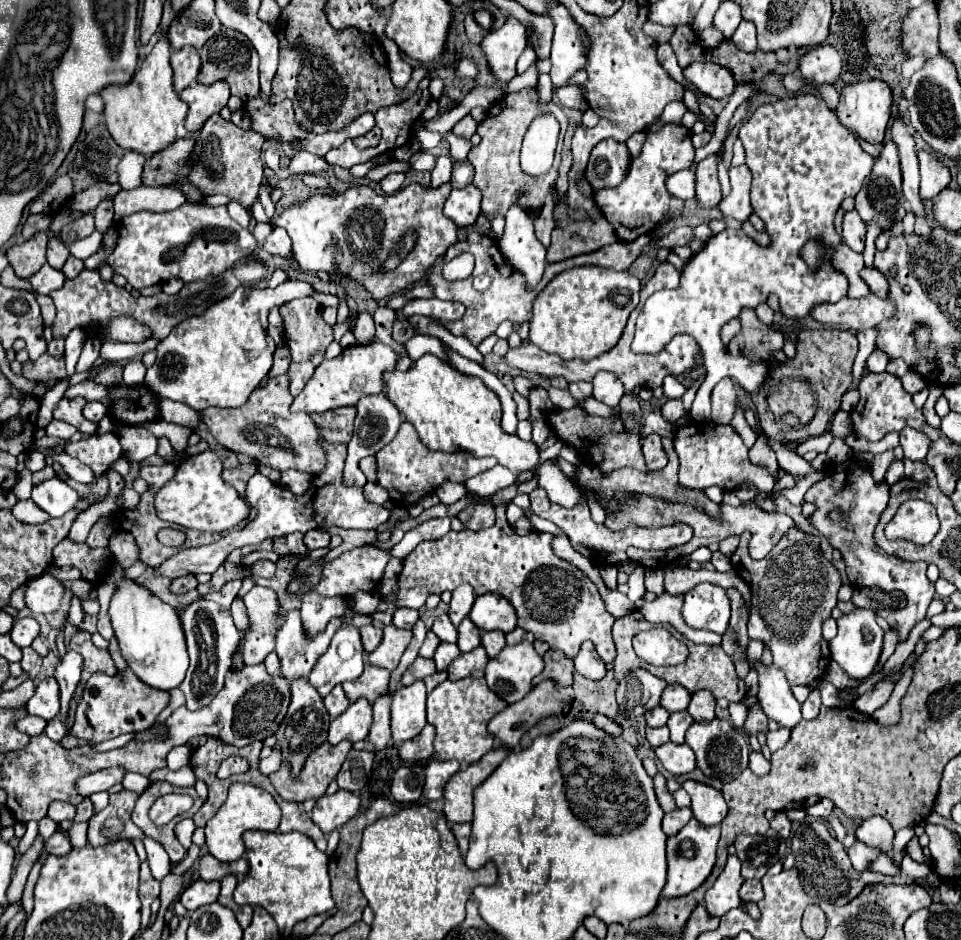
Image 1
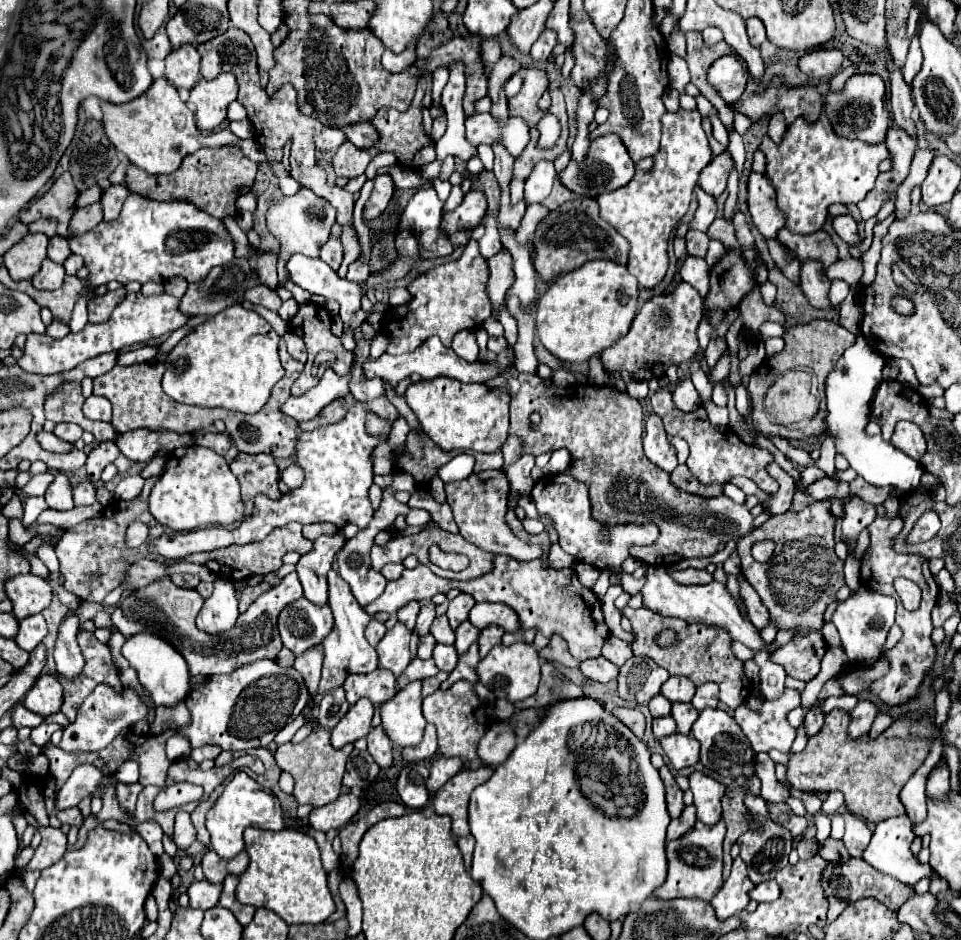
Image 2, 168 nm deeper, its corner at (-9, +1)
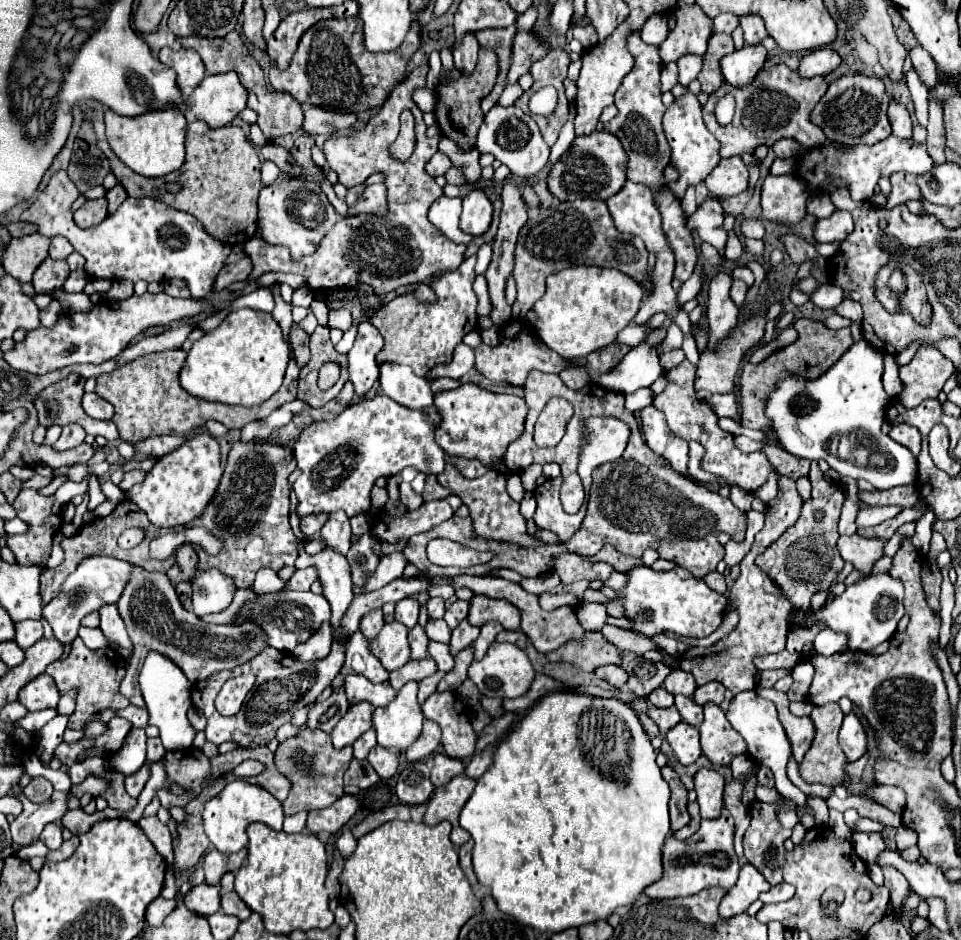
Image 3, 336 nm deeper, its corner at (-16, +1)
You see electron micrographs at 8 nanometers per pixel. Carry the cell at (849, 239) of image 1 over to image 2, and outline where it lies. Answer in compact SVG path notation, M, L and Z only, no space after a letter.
M849 214L837 216L837 218L833 220L833 228L835 228L835 232L837 232L849 246L857 246L857 244L863 242L863 240L859 238L859 226L857 226L857 222L853 220L853 216L849 216Z

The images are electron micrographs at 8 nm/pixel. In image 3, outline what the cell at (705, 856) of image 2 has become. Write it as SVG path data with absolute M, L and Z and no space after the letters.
M722 808L722 814L714 820L702 820L700 830L704 834L702 840L676 840L674 836L668 836L662 846L662 864L664 874L658 882L648 886L644 894L654 900L664 898L678 898L678 896L692 896L708 886L722 886L726 890L732 888L738 880L738 858L734 852L734 820L726 808Z

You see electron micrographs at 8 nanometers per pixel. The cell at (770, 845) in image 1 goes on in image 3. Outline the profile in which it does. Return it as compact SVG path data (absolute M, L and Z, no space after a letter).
M756 800L750 804L750 816L750 828L744 834L744 856L770 886L776 886L782 882L784 840L790 838L792 830L780 826L776 804Z

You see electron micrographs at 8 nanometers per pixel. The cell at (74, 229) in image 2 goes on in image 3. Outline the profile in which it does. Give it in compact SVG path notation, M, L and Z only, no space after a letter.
M98 198L98 200L88 200L80 210L76 210L74 212L74 222L80 228L90 228L94 224L100 224L106 216L108 216L106 198Z

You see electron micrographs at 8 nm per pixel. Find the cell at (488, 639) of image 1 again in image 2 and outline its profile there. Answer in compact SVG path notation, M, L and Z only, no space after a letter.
M489 626L485 630L481 630L481 636L479 636L479 652L481 652L481 658L485 658L485 654L489 654L489 650L497 644L501 644L501 638L503 638L505 630L501 630L499 626Z

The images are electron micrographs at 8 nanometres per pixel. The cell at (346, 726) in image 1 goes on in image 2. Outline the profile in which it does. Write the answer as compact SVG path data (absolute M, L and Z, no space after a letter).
M361 698L357 704L349 708L349 712L341 718L341 722L331 732L331 744L335 748L343 748L349 742L355 742L359 738L365 738L371 728L373 720L373 702L367 698Z

